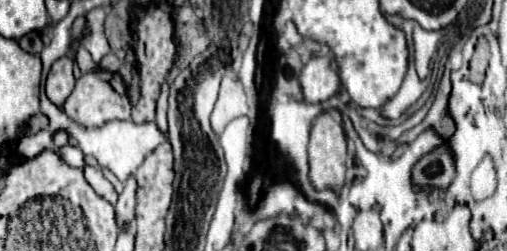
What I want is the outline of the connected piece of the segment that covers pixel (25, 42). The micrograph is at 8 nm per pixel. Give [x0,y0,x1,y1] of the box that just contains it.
[19,27,49,55]

